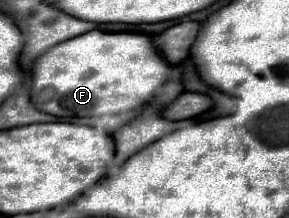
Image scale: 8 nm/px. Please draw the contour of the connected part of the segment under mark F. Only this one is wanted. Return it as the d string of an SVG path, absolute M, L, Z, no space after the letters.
M91 30L77 38L55 44L45 54L33 62L33 82L31 82L31 102L37 110L71 118L71 116L103 116L103 114L123 114L139 108L149 100L153 90L161 88L169 76L171 66L155 52L155 46L145 34L109 34L101 30Z

